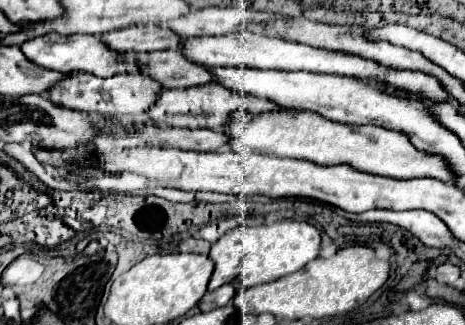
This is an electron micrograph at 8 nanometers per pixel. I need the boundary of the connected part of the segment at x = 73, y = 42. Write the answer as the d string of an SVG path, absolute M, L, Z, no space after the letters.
M49 32L47 36L37 36L33 40L27 40L25 44L21 44L23 54L33 62L39 64L41 68L45 68L43 64L53 64L51 68L63 74L69 72L91 72L93 76L117 76L117 74L141 74L139 72L139 64L119 64L119 60L115 60L115 56L119 52L115 52L113 48L107 48L107 44L103 44L97 36L91 34L57 34L57 32Z

